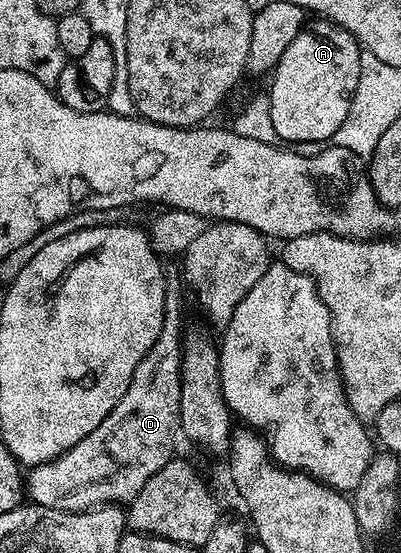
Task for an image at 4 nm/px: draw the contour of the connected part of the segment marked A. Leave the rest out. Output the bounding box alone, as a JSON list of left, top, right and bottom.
[269,19,363,143]

